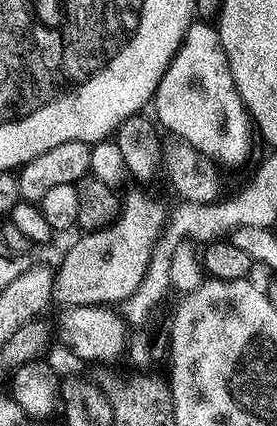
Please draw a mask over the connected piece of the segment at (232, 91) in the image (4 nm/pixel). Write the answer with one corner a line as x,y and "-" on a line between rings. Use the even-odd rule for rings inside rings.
195,20
188,27
182,46
178,48
172,63
160,79
158,90
154,93
152,109
155,109
153,112
156,114
156,120
163,130
171,129
170,133
175,138
186,141
203,156
210,155
230,163
238,163
250,153
250,133
252,137
250,114
247,113
246,105
240,99
238,88
232,79
232,71
218,30
205,20

